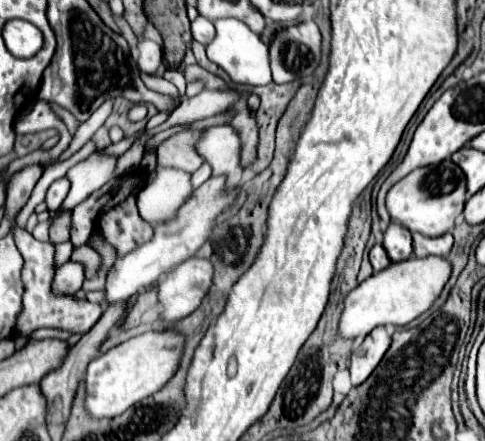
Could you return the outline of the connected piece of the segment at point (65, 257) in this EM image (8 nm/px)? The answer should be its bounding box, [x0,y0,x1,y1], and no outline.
[55,242,73,269]

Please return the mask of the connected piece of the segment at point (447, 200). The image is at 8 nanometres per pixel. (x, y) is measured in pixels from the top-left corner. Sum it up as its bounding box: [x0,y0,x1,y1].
[386,158,466,236]

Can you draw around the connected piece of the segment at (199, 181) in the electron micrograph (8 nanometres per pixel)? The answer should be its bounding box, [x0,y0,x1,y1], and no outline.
[192,164,212,190]

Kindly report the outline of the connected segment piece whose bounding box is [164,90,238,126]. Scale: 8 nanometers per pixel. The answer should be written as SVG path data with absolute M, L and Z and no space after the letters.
M204 90L190 100L182 100L182 104L176 108L176 112L164 124L178 126L178 124L184 124L184 122L194 122L194 120L200 120L200 118L220 114L230 104L234 104L236 98L238 98L238 94L230 92L230 90L226 90L226 92Z

